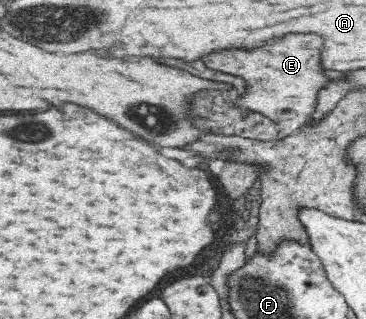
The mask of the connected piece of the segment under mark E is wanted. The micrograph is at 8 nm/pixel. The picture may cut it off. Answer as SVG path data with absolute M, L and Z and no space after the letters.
M288 35L254 51L232 51L204 57L204 63L210 69L244 77L248 87L239 99L240 106L276 122L279 125L277 139L286 139L313 119L320 101L318 91L326 91L332 85L332 79L326 77L320 55L322 47L318 47L316 35Z

